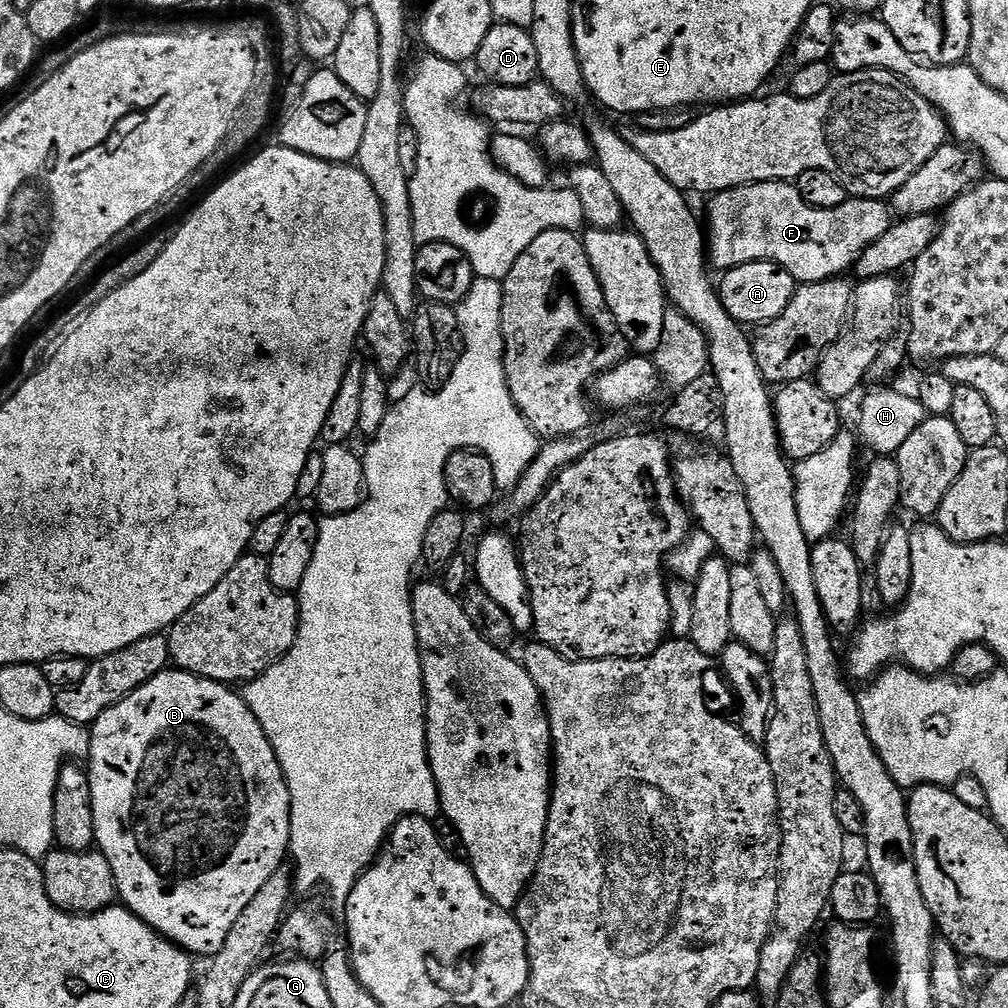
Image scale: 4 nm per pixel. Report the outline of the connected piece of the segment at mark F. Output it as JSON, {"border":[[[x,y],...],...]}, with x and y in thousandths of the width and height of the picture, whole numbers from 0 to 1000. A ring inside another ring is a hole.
{"border":[[[781,179],[752,181],[711,190],[702,202],[700,250],[714,268],[766,258],[794,282],[824,278],[846,265],[854,252],[887,221],[877,198],[842,196],[827,208],[804,204]]]}

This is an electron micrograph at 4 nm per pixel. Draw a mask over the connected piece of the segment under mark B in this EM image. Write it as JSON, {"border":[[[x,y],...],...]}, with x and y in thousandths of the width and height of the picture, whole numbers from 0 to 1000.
{"border":[[[178,665],[158,667],[153,673],[149,673],[149,677],[137,681],[137,685],[133,685],[128,690],[121,692],[121,696],[109,700],[109,704],[105,704],[105,708],[101,708],[101,712],[97,712],[90,718],[89,729],[87,731],[85,765],[87,767],[87,775],[89,776],[89,792],[93,800],[94,840],[103,848],[105,855],[109,855],[109,863],[113,863],[115,884],[118,892],[121,894],[122,900],[128,901],[136,911],[148,917],[158,929],[165,930],[169,936],[176,937],[178,940],[183,941],[184,944],[189,946],[191,949],[214,949],[216,942],[220,942],[220,935],[224,935],[224,927],[228,927],[233,913],[240,908],[240,903],[244,903],[244,898],[252,892],[252,887],[256,887],[256,883],[260,883],[260,879],[264,879],[264,875],[268,875],[268,871],[272,871],[272,867],[283,856],[290,836],[290,832],[288,831],[288,784],[286,783],[285,776],[282,775],[280,760],[276,756],[272,740],[268,740],[268,736],[262,727],[262,721],[260,721],[256,716],[256,712],[248,704],[248,700],[243,696],[241,689],[237,686],[231,685],[225,679],[219,679],[216,675],[206,675],[203,671],[193,671],[190,667],[180,667]]]}

